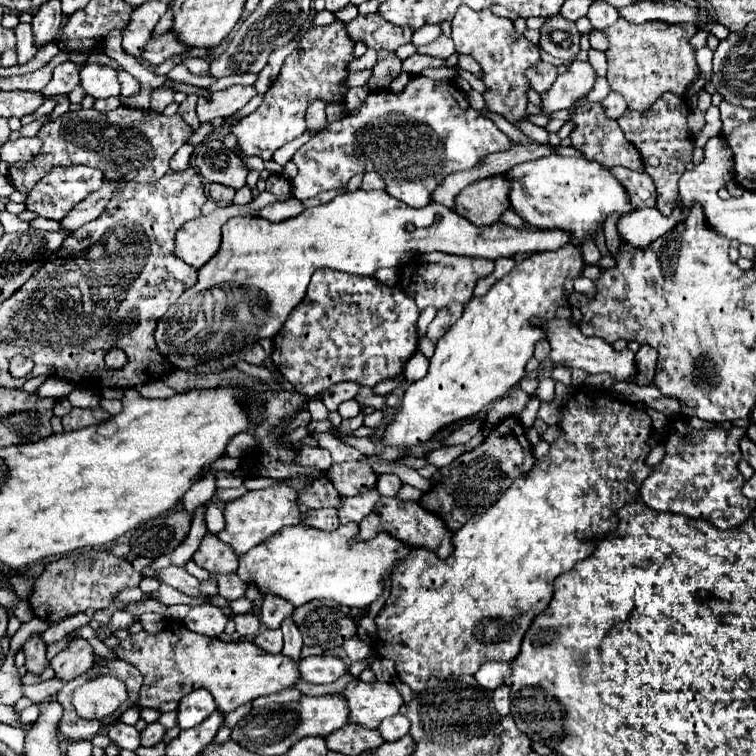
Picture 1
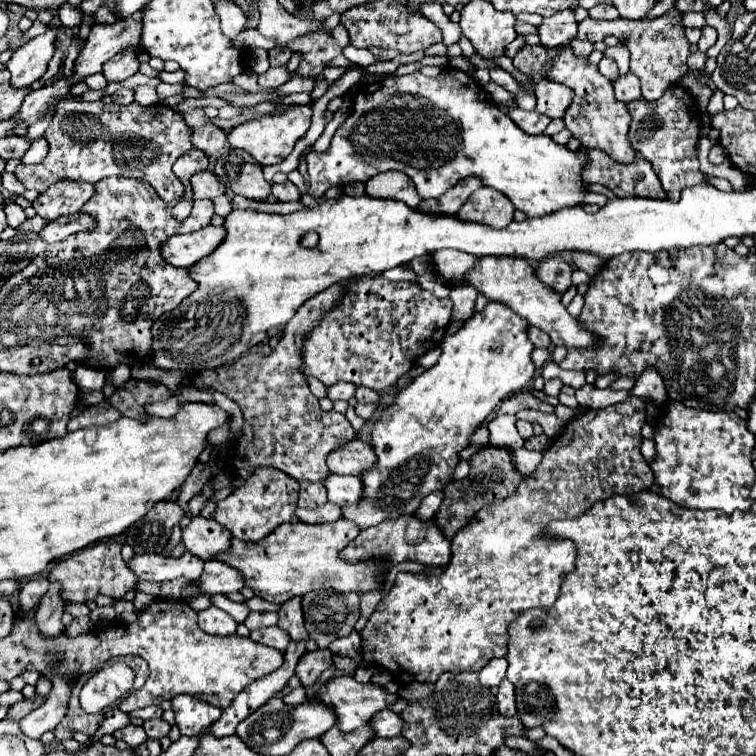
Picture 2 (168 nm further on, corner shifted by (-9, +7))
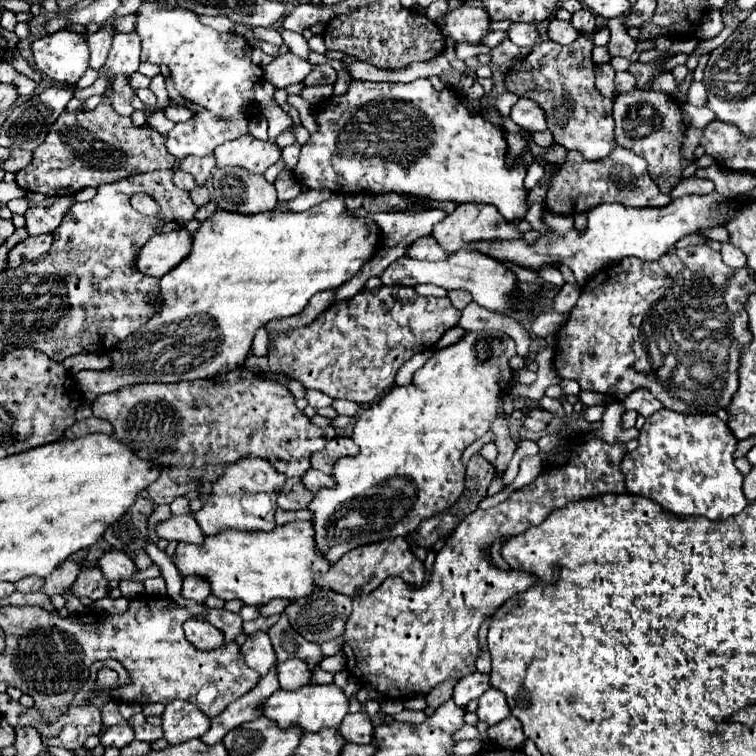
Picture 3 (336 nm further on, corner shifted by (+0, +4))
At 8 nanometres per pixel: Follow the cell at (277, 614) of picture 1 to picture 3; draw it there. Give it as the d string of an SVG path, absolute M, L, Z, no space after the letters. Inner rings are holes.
M286 612L280 614L280 620L272 626L268 636L272 640L278 662L284 662L288 658L300 658L306 664L310 664L310 668L314 668L314 664L318 664L324 658L318 644L310 644L308 640L298 636L298 632L290 626Z

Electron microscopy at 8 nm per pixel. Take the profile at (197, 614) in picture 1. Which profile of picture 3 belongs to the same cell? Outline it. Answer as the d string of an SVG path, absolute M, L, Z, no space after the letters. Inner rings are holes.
M194 618L186 620L184 634L190 644L194 644L196 648L202 648L202 650L212 650L212 648L218 648L224 644L224 634L216 626L212 626L210 622L204 622L204 620L194 620Z

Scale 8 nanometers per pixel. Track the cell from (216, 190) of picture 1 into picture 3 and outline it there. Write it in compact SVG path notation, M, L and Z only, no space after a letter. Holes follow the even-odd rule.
M176 170L176 174L174 174L174 184L176 184L178 188L182 188L182 190L188 190L188 192L192 192L192 190L196 190L196 188L200 186L188 172L182 172L182 170Z

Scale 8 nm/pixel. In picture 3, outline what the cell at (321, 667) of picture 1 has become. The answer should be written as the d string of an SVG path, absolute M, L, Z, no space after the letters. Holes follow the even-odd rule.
M290 658L286 662L278 662L280 688L298 690L298 688L310 684L310 678L312 678L312 672L310 672L308 664L304 664L304 660Z

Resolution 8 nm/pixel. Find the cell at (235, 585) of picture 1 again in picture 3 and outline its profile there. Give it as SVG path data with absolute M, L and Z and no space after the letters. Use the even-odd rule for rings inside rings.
M186 576L182 582L182 594L190 600L204 602L210 596L210 584L202 576Z

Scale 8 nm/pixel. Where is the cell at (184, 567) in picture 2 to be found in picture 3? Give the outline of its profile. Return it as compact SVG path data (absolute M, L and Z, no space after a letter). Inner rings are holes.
M116 550L106 552L98 560L98 566L108 580L130 580L138 572L138 566L134 564L134 560L128 554L116 552Z

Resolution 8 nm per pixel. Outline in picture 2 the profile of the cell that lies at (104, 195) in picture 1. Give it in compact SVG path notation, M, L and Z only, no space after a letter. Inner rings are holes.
M73 213L73 215L67 215L67 217L59 217L57 221L51 221L47 223L41 231L39 231L39 237L47 243L57 243L57 241L63 241L67 239L69 235L77 233L77 231L83 231L83 229L91 229L93 225L93 219L87 215L81 215L81 213Z

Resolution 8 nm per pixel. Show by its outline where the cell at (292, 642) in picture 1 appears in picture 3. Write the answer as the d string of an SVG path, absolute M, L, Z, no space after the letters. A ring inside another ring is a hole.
M274 666L266 676L260 678L260 684L256 684L250 692L246 692L244 696L240 696L238 700L234 700L232 704L228 704L222 714L218 714L216 718L212 718L210 730L200 740L204 744L222 742L222 738L232 728L236 728L236 726L240 726L240 724L244 724L248 720L254 720L254 718L262 716L264 702L276 690L280 690L280 684L278 684L278 672L276 672L276 666Z

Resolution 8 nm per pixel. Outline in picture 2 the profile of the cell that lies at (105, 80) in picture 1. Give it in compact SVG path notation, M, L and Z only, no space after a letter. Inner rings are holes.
M121 49L115 57L105 61L103 75L107 81L125 81L139 71L139 55L143 49Z

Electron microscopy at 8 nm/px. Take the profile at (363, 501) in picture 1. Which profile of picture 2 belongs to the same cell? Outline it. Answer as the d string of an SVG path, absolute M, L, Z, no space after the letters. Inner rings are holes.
M329 475L325 479L325 489L327 489L327 499L333 505L349 505L357 503L363 493L363 485L359 477L345 477L345 475Z

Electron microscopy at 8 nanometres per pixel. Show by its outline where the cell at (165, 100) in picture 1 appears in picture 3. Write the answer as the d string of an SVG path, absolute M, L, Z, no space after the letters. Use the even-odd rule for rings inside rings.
M142 88L142 90L136 90L136 96L144 102L144 104L148 104L148 116L150 116L150 112L154 112L156 110L156 96L154 96L154 92L150 90L150 88Z

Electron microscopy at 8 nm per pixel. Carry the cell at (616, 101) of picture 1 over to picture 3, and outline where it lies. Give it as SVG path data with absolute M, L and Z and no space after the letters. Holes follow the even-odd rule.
M616 72L614 84L616 84L616 92L618 94L624 94L624 92L628 92L628 90L634 88L636 80L634 80L634 76L630 72Z

